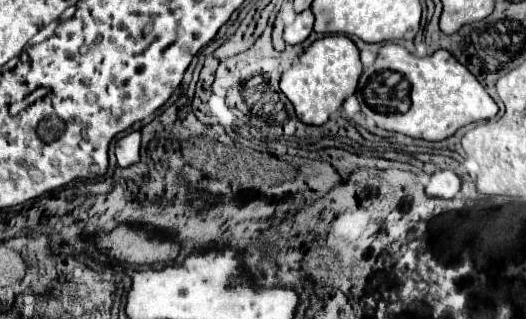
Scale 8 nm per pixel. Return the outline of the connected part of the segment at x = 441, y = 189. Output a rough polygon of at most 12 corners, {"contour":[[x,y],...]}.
{"contour":[[453,171],[431,175],[425,193],[451,199],[461,189],[461,179]]}

